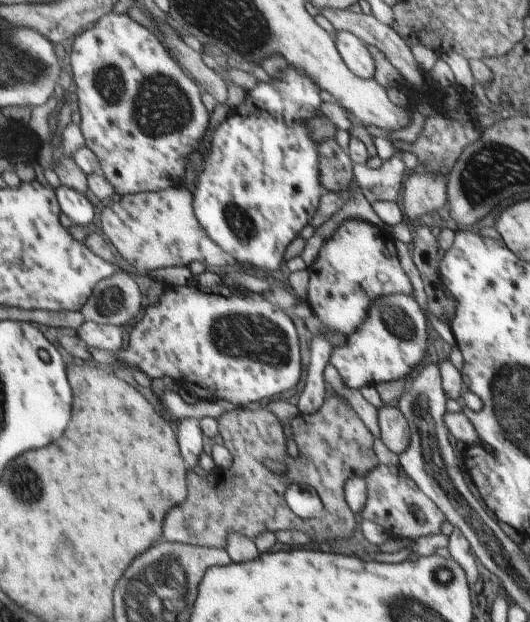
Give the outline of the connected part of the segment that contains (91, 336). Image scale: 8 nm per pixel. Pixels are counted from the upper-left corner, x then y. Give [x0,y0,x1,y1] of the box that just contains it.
[78,321,126,351]

